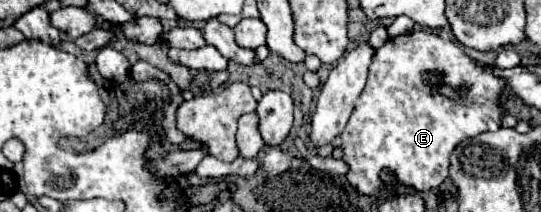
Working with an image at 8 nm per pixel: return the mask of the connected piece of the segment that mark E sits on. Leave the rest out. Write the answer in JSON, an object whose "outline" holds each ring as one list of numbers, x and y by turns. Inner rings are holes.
{"outline":[[417,30,389,38,375,52,373,64,369,66,367,86,355,102,355,110,341,134,345,152,343,160,349,164,349,184,353,184,359,194,373,194,385,184,393,190,399,190,401,186,415,188,417,192,435,190,447,178,449,158,465,138,475,138,481,132,495,132,501,128,501,120,505,116,505,106,501,104,503,90,505,78,495,76,489,66,481,66,457,44,443,40,433,32],[441,86,449,86,453,90,467,88,469,106,461,106,461,100,447,98,439,90]]}

